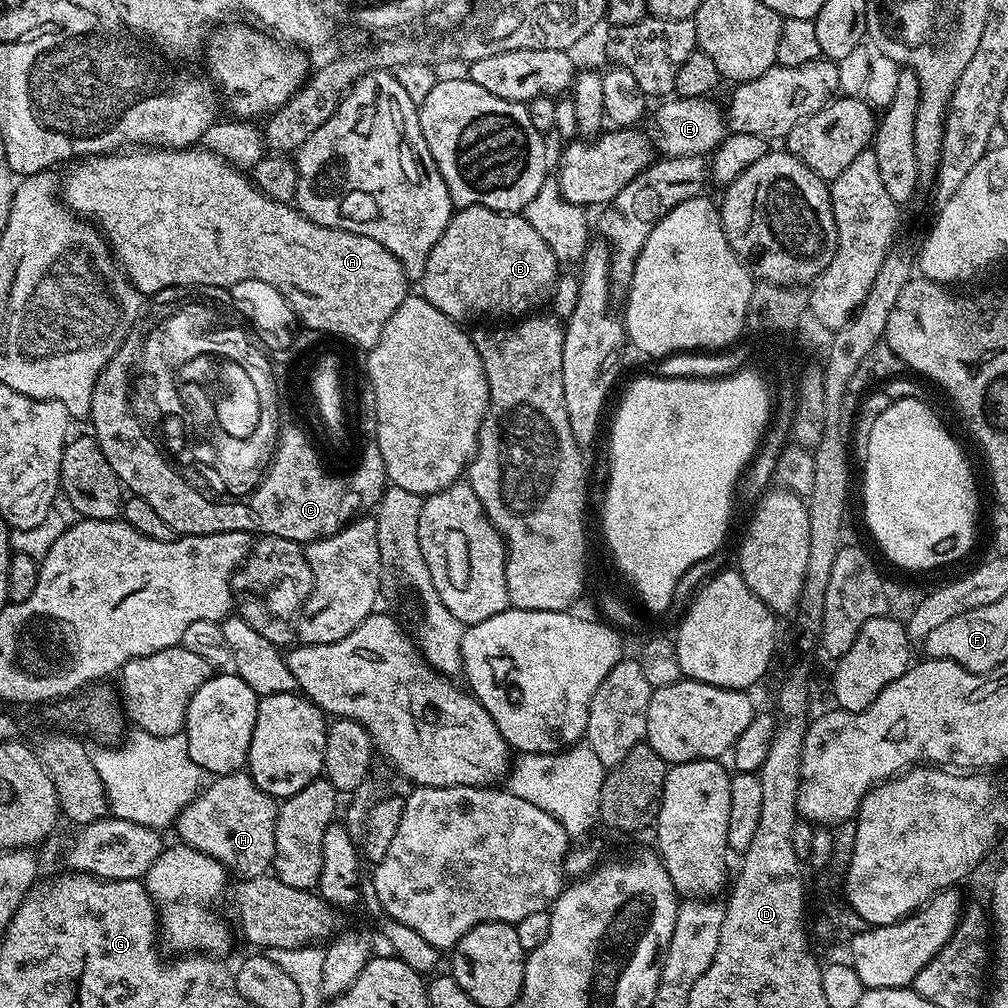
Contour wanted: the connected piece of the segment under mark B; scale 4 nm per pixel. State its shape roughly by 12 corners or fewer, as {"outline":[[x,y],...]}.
{"outline":[[453,211],[418,287],[457,322],[543,309],[561,275],[523,214]]}

